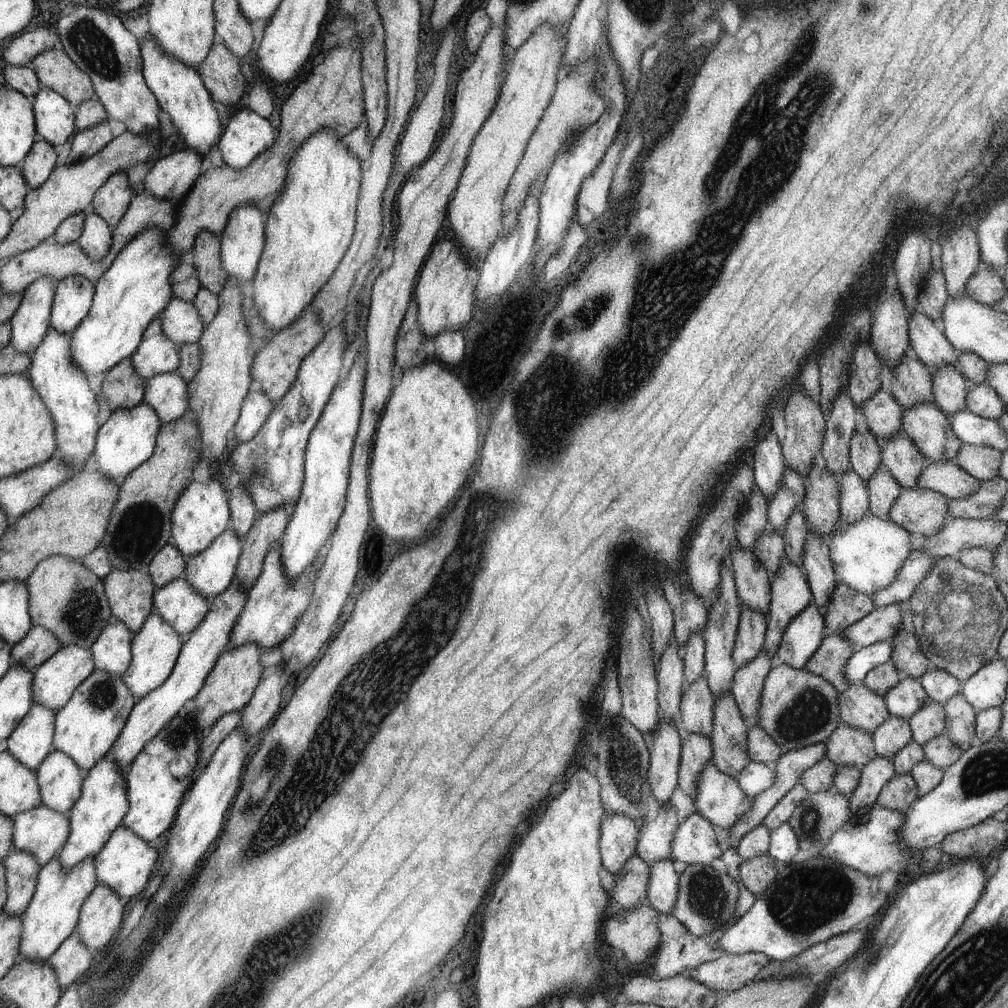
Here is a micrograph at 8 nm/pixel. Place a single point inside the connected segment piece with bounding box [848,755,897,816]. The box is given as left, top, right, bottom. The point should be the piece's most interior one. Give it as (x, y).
(880, 771)

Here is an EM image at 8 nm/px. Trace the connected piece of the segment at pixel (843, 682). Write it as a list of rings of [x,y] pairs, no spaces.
[[[842,633],[825,636],[820,642],[820,648],[814,652],[808,664],[804,664],[806,668],[803,670],[824,678],[842,693],[848,690],[849,684],[844,676],[844,670],[854,652],[852,642],[848,642]]]

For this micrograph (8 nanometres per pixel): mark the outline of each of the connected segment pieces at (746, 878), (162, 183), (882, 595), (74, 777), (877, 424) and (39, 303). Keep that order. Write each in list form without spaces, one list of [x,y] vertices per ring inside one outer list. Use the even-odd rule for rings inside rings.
[[[769,855],[756,856],[752,860],[743,860],[738,866],[740,874],[739,885],[745,887],[754,897],[762,895],[762,892],[776,880],[778,868],[774,858]]]
[[[187,147],[157,160],[138,187],[156,198],[178,203],[202,174],[203,161],[202,154]]]
[[[914,550],[911,556],[908,556],[904,566],[900,568],[894,582],[886,588],[880,588],[872,594],[872,600],[874,600],[874,608],[886,607],[892,604],[907,601],[910,596],[914,594],[916,586],[920,584],[920,580],[930,574],[930,566],[934,564],[934,558],[924,554],[924,552],[918,552]]]
[[[55,750],[35,770],[43,805],[64,816],[78,803],[85,773],[72,757]]]
[[[882,388],[868,402],[864,402],[861,412],[866,418],[868,428],[879,440],[892,438],[901,432],[903,406]]]
[[[46,276],[36,280],[23,292],[22,302],[12,320],[12,326],[14,326],[12,344],[16,346],[16,352],[32,358],[46,338],[51,327],[52,302],[55,299],[56,284],[54,279]]]

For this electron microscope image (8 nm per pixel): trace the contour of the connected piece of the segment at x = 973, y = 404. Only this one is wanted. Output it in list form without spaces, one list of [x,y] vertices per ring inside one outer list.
[[[986,382],[970,384],[966,394],[966,409],[981,418],[998,420],[1005,414],[1004,402]]]

